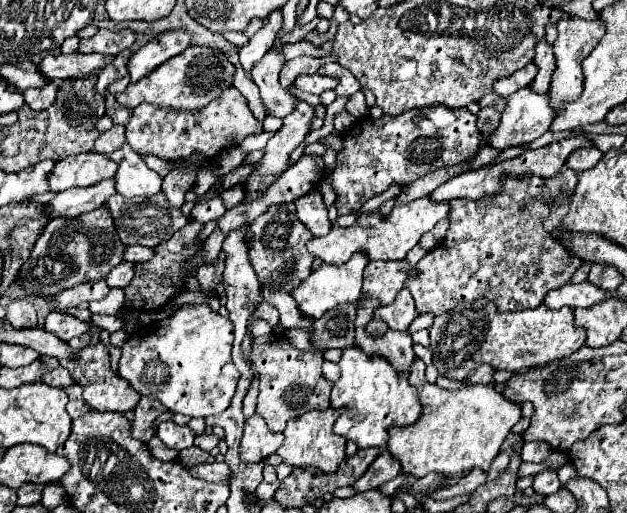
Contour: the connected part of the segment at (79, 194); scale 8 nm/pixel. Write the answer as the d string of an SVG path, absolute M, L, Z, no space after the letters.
M103 180L91 188L73 188L57 194L47 206L51 206L51 218L77 216L103 206L115 194L115 180Z

